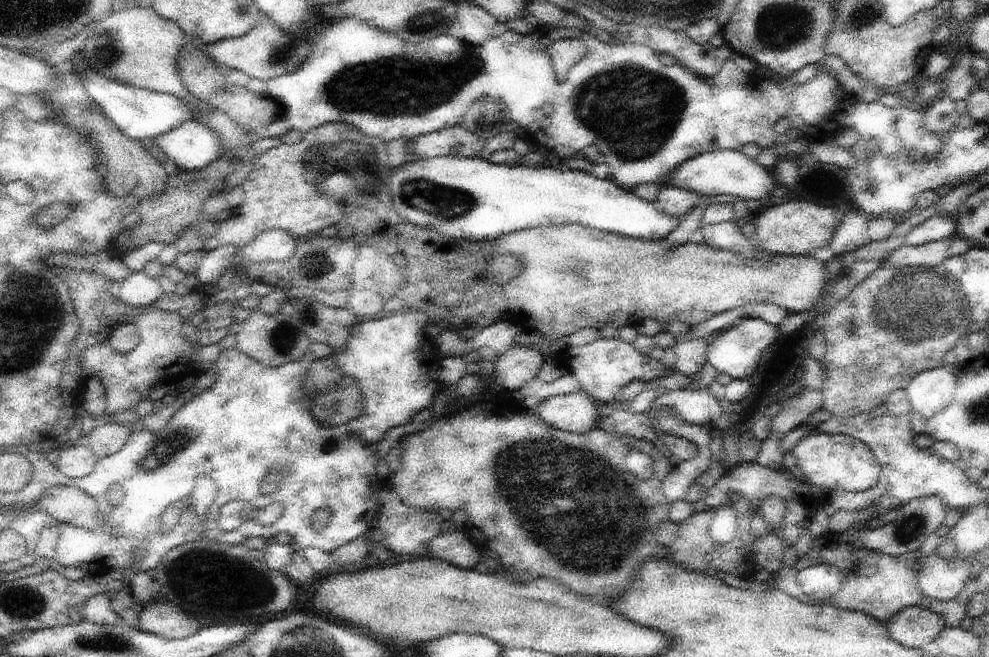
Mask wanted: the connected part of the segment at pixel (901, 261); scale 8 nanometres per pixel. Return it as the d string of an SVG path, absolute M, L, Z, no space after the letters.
M952 238L929 242L925 245L912 246L908 243L902 244L886 257L886 260L880 264L880 267L905 267L905 266L929 266L944 264L948 258L948 247Z

